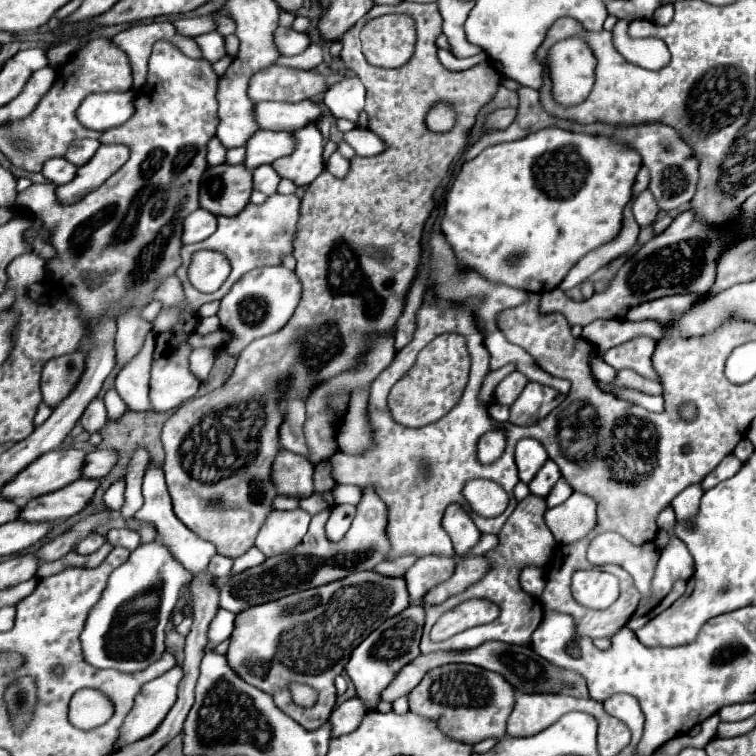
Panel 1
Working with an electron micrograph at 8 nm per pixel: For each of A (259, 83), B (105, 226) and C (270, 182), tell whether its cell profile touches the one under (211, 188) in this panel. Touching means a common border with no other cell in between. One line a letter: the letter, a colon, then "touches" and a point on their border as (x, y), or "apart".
A: apart
B: touches (199, 185)
C: touches (251, 179)

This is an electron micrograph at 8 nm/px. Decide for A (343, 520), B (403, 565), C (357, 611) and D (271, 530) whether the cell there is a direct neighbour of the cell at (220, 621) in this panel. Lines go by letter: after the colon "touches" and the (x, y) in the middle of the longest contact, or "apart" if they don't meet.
A: apart
B: apart
C: touches (233, 625)
D: apart

